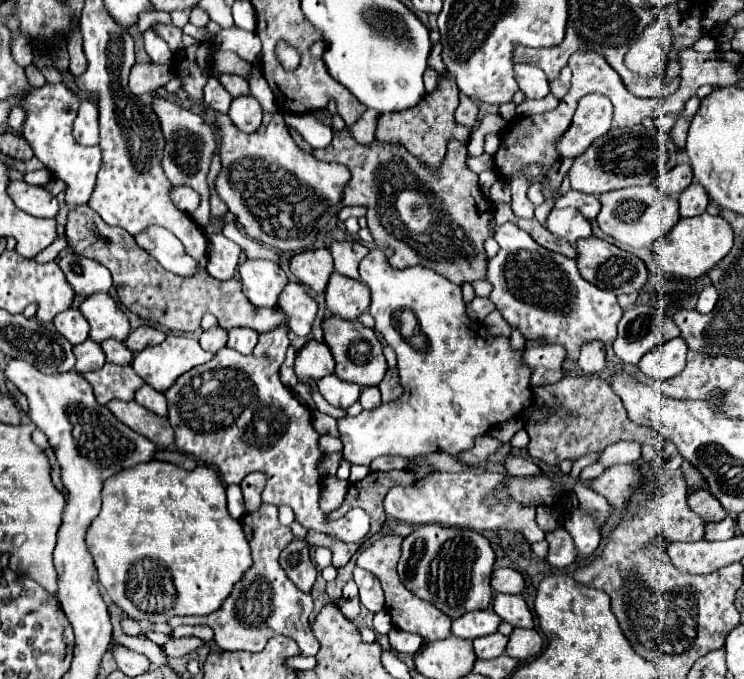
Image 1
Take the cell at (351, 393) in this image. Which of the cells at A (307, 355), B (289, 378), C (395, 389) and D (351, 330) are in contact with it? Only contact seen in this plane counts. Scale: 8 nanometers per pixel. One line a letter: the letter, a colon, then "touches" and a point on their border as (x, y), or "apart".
A: touches (324, 376)
B: apart
C: apart
D: touches (347, 381)

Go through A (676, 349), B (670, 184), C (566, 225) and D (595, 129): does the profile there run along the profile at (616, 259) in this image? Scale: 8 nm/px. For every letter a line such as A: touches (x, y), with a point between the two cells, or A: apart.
A: apart
B: apart
C: touches (582, 238)
D: apart

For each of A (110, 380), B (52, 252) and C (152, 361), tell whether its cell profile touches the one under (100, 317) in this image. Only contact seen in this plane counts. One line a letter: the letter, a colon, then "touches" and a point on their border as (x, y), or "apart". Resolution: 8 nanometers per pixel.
A: apart
B: apart
C: apart

